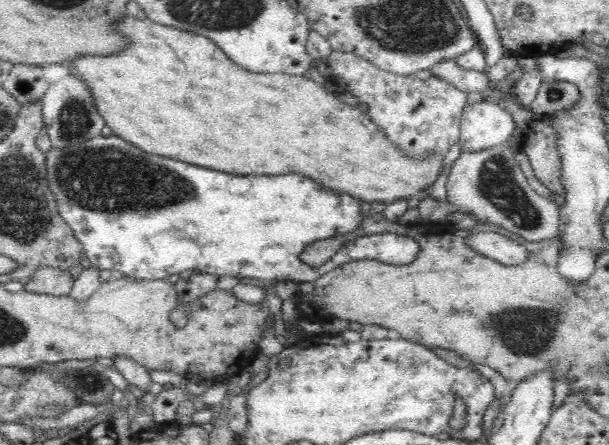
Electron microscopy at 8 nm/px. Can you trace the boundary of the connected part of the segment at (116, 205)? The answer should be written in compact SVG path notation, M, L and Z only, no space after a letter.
M97 136L85 140L85 142L75 142L63 148L52 147L46 153L46 174L47 182L52 195L57 202L57 210L63 220L77 237L77 241L83 247L83 253L91 261L91 264L98 266L101 270L114 271L117 275L127 276L131 278L143 280L159 280L171 276L171 274L185 275L188 273L205 273L217 274L219 276L227 275L236 277L237 279L251 278L258 279L268 284L276 281L295 281L300 284L302 282L315 282L317 278L321 278L323 274L331 272L341 264L347 264L353 260L377 260L392 265L401 265L413 262L419 254L420 243L413 238L401 236L395 233L369 234L367 236L359 236L351 242L347 242L343 248L339 248L335 252L335 256L331 260L327 260L321 266L311 266L303 262L299 256L303 252L305 246L309 246L315 240L321 238L333 238L339 234L347 234L353 232L355 228L359 228L361 220L364 220L364 215L361 212L362 202L355 200L349 194L331 194L327 189L319 188L315 182L311 182L305 176L299 174L281 174L281 176L235 176L235 174L225 174L219 170L207 170L207 168L199 168L199 166L191 166L187 162L179 162L179 160L171 160L165 156L157 156L157 154L147 154L143 150L139 150L137 146L125 142L119 136Z

